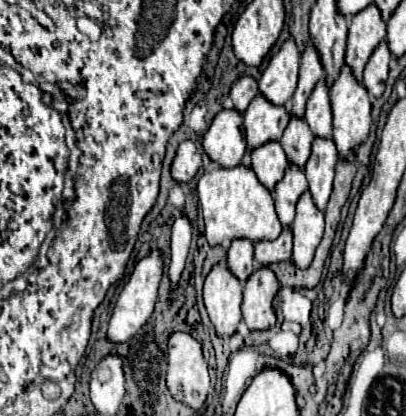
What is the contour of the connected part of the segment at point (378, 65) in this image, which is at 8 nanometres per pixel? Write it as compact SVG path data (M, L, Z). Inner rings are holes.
M382 41L376 47L376 51L372 53L372 57L370 57L370 61L366 63L366 69L364 69L362 85L366 87L366 91L372 97L380 97L384 93L386 79L388 79L388 61L390 61L390 51L386 47L386 41Z

